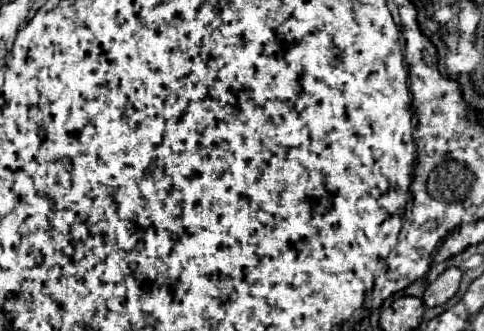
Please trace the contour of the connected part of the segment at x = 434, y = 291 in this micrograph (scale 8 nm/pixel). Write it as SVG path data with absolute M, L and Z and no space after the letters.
M449 268L445 270L435 282L431 282L425 290L425 296L423 296L423 302L427 306L439 306L439 304L445 304L447 300L451 300L457 290L459 290L459 284L461 284L461 278L463 278L463 272L459 268Z

